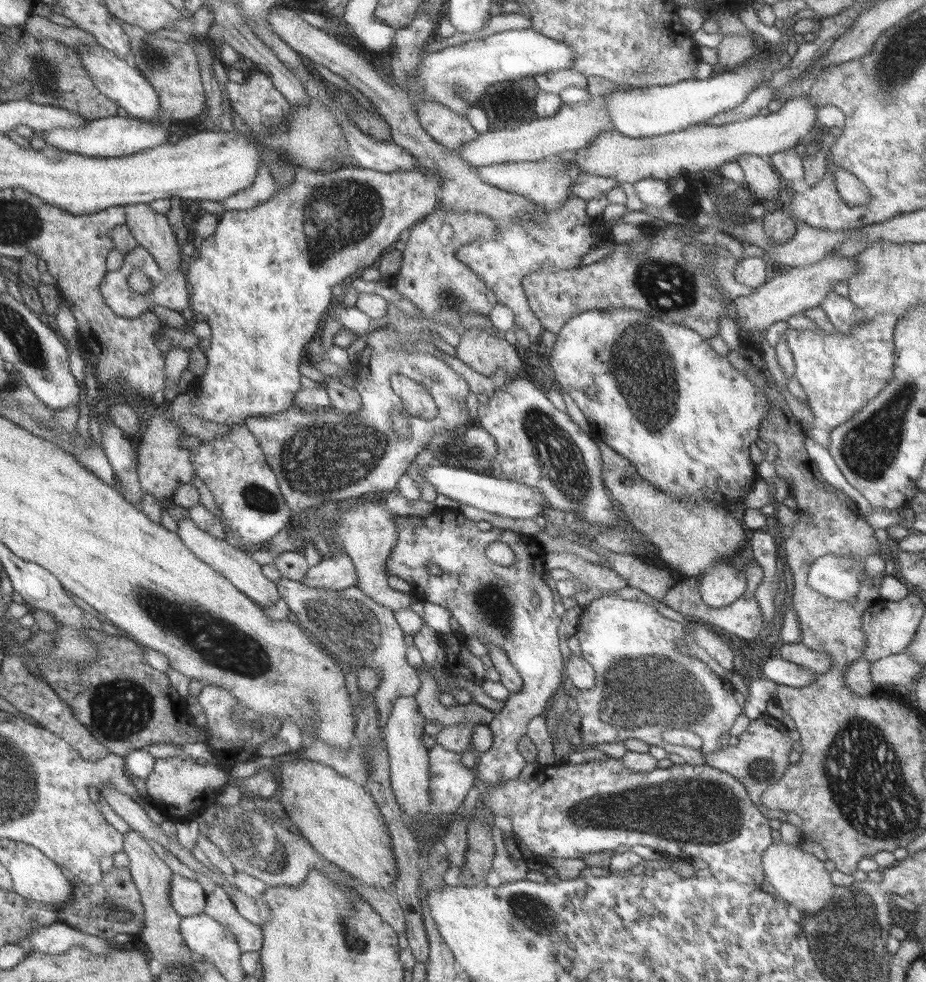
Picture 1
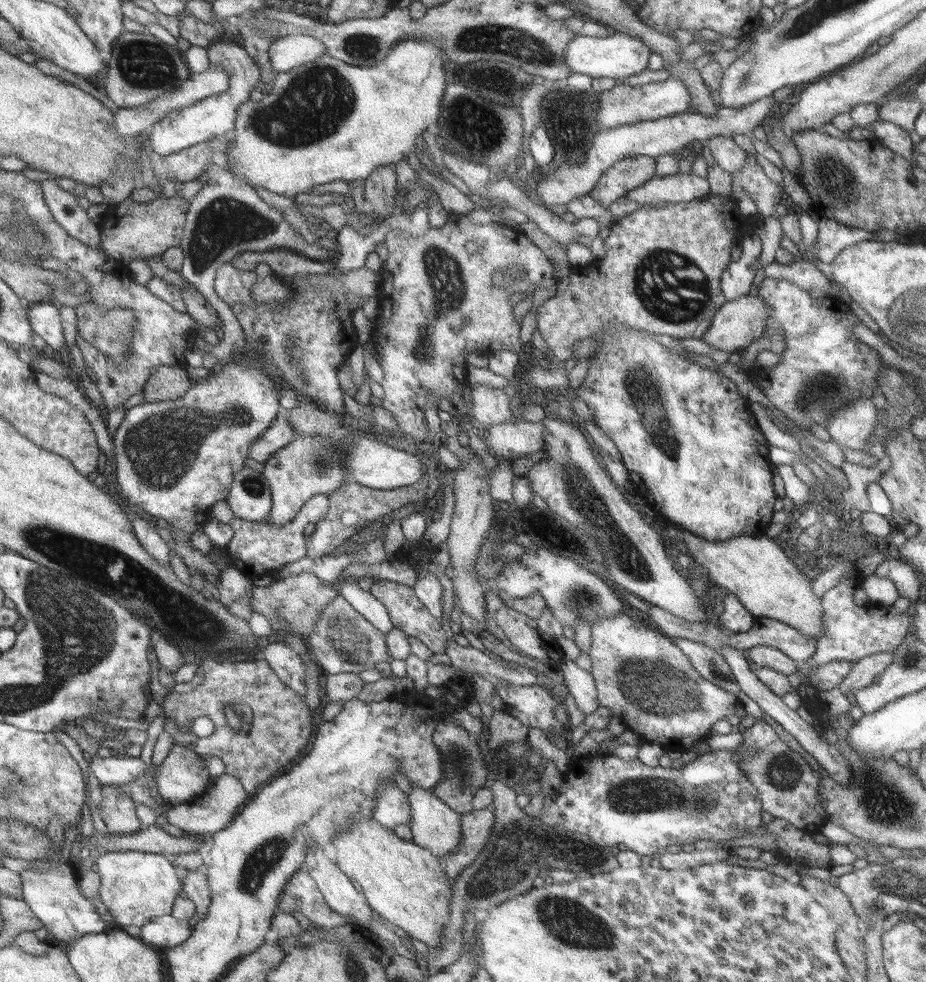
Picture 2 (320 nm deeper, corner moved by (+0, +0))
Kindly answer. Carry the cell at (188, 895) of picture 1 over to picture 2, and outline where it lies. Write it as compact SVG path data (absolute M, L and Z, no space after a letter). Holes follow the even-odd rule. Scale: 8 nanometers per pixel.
M133 850L102 853L96 860L96 866L101 879L100 898L108 907L114 922L124 928L142 928L153 918L170 915L174 900L183 890L180 871L161 854Z

